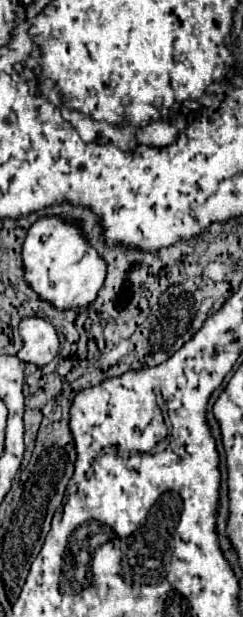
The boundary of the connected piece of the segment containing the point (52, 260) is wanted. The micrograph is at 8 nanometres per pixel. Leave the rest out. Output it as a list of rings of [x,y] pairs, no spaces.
[[[41,218],[27,232],[23,244],[23,280],[37,294],[39,300],[51,304],[55,310],[79,310],[89,306],[105,280],[105,262],[81,236],[75,224],[65,224],[59,218]]]

